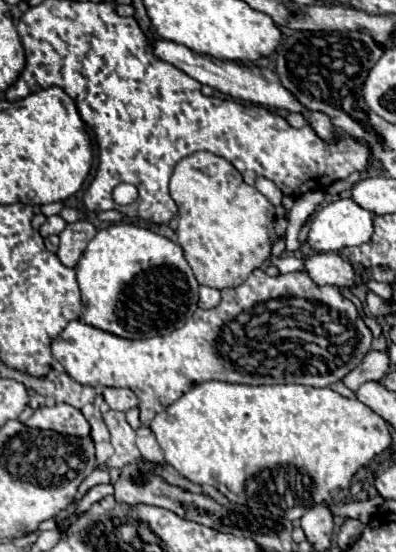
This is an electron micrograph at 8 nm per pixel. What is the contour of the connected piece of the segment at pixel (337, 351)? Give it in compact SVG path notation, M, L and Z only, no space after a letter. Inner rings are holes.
M253 270L249 278L235 286L221 290L219 306L211 310L201 310L187 320L179 330L167 336L155 336L145 340L125 340L109 332L97 330L83 322L69 322L69 326L53 340L51 352L55 360L67 370L71 378L85 386L101 388L129 388L139 398L141 426L147 428L151 420L171 406L185 394L191 384L207 380L223 380L237 384L303 384L325 388L333 382L343 380L371 350L373 334L363 322L355 304L341 294L335 286L319 286L309 280L305 272L279 274L277 278L265 274L263 270Z

